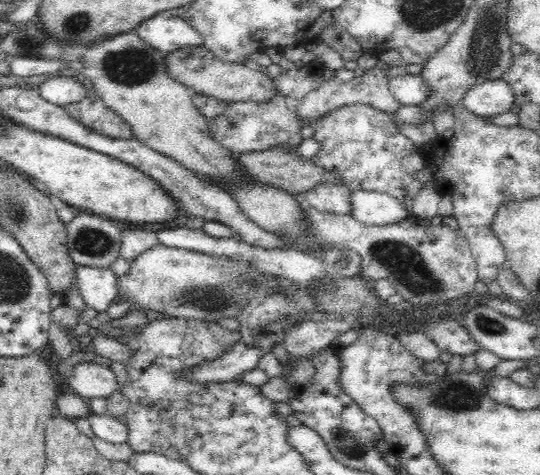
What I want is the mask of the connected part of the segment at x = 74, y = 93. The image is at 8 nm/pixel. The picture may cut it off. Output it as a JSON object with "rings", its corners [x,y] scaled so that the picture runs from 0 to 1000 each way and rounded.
{"rings":[[[135,162],[93,164],[70,181],[72,202],[93,219],[122,225],[165,202],[159,175],[141,171]]]}

